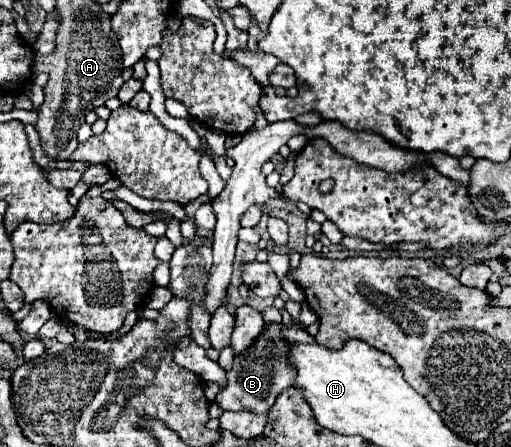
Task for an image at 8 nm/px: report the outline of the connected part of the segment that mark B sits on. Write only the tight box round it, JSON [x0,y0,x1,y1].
[217,324,293,414]

